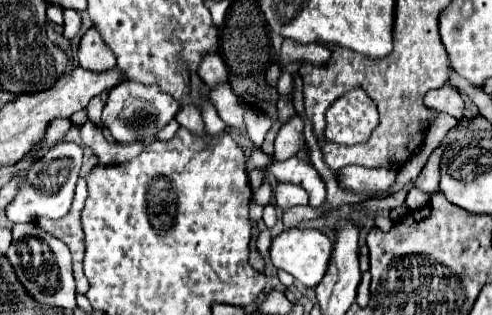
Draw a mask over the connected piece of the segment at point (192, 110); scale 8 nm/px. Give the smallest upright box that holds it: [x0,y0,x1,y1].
[176,105,204,135]

